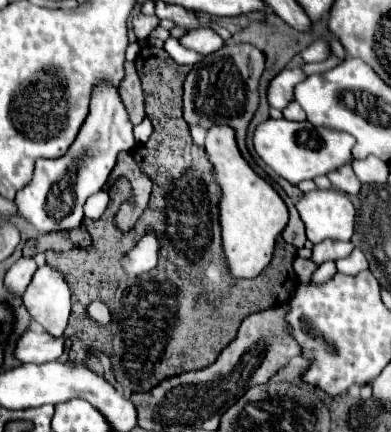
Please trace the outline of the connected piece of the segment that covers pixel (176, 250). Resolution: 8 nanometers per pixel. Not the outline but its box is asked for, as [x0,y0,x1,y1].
[46,46,298,392]

